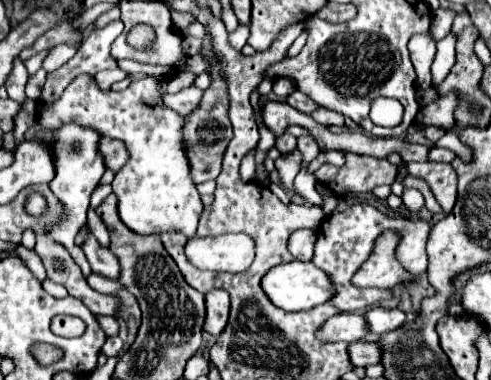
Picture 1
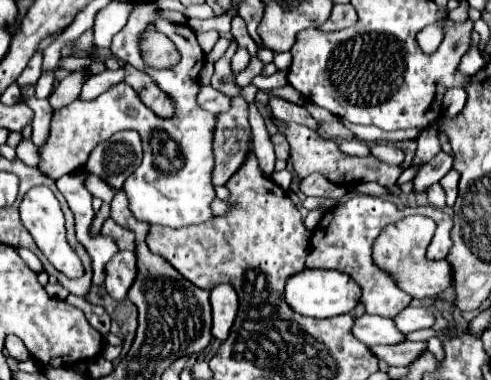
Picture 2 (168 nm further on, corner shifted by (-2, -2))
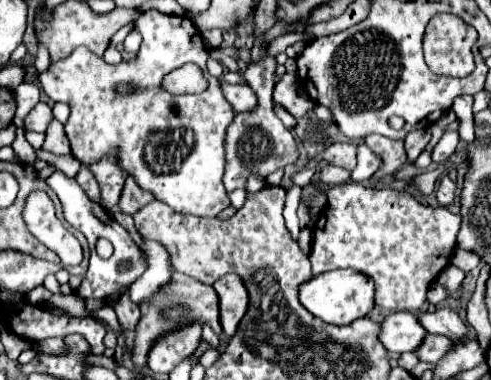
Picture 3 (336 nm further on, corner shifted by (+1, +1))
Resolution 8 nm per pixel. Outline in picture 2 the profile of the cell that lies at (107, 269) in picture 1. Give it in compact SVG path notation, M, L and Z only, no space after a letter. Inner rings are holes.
M116 252L116 256L106 264L104 288L114 300L122 300L136 278L136 256L134 252Z

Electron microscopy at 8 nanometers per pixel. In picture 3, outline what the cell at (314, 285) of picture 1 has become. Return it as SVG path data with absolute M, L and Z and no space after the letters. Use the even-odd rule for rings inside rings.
M337 269L313 277L299 289L299 299L307 311L325 323L333 325L349 325L355 319L365 317L375 307L375 285L373 279L355 271L355 269Z

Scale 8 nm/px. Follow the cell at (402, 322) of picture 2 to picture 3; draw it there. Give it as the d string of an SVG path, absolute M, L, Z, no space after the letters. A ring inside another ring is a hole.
M443 307L439 311L421 311L417 313L417 317L421 317L421 325L425 325L425 329L429 333L437 333L437 335L445 335L453 341L461 341L467 337L469 333L469 327L467 323L459 317L457 311L449 309L449 307Z

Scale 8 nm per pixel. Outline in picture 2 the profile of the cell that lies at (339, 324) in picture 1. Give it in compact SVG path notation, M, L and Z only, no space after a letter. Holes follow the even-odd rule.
M362 314L360 318L354 320L352 334L354 334L356 340L360 340L366 346L372 346L372 344L398 344L400 340L404 340L404 336L396 330L396 326L390 318L370 316L370 314Z

